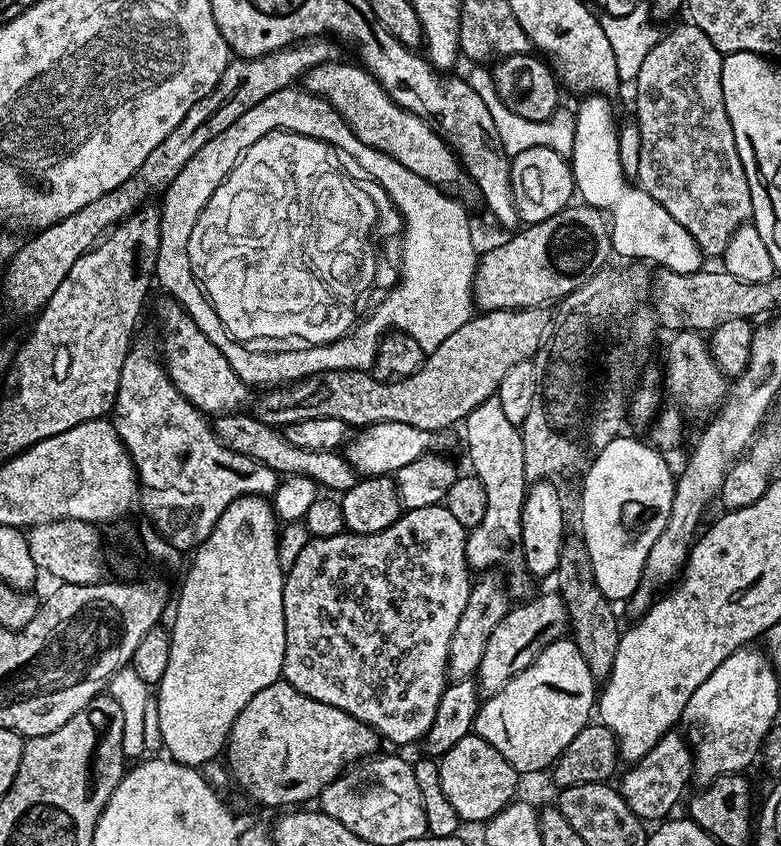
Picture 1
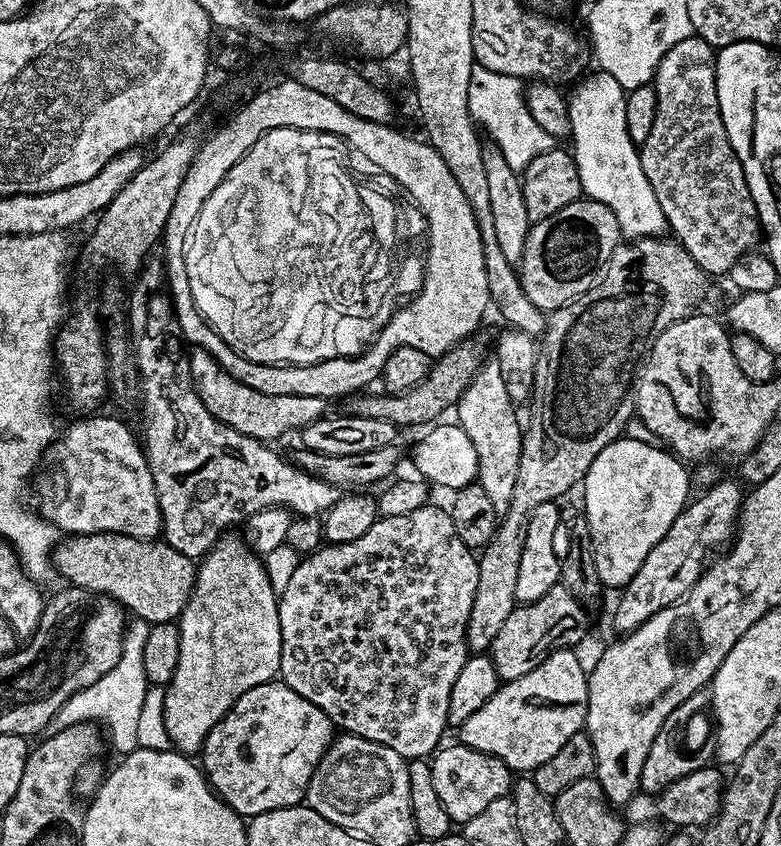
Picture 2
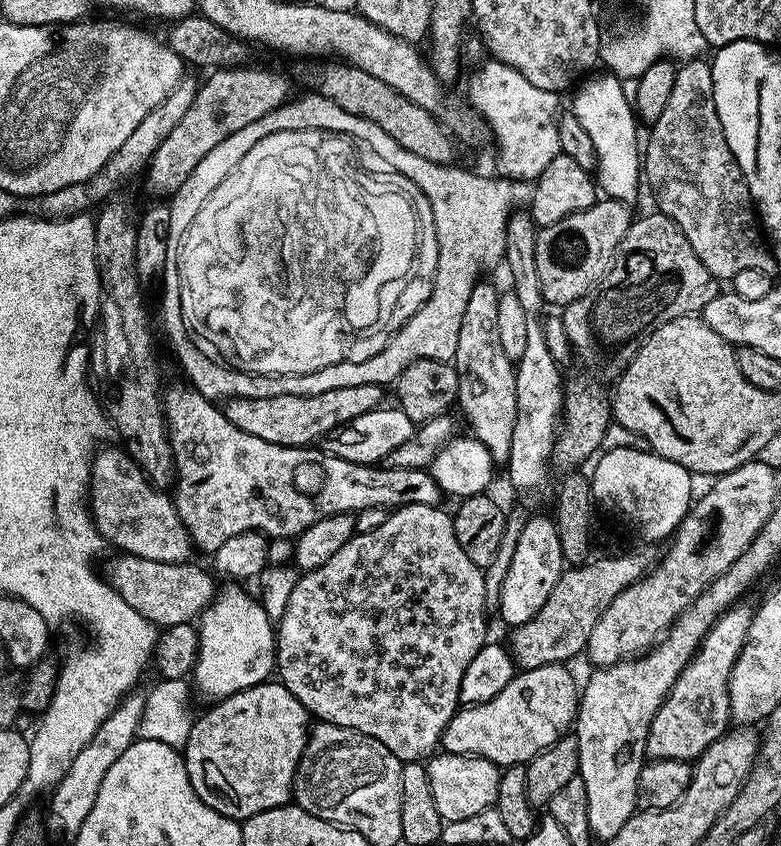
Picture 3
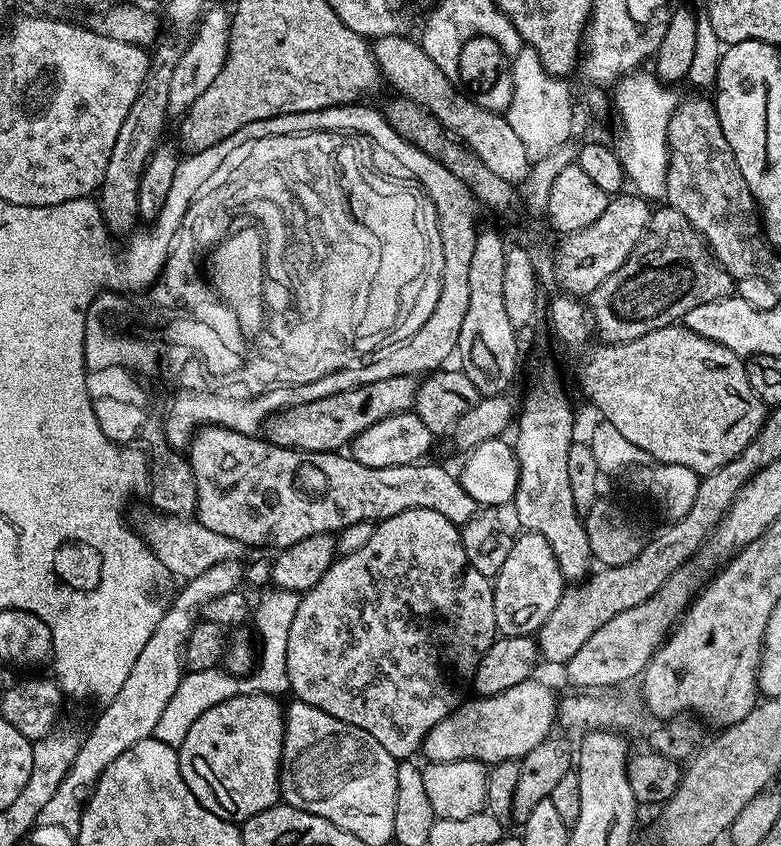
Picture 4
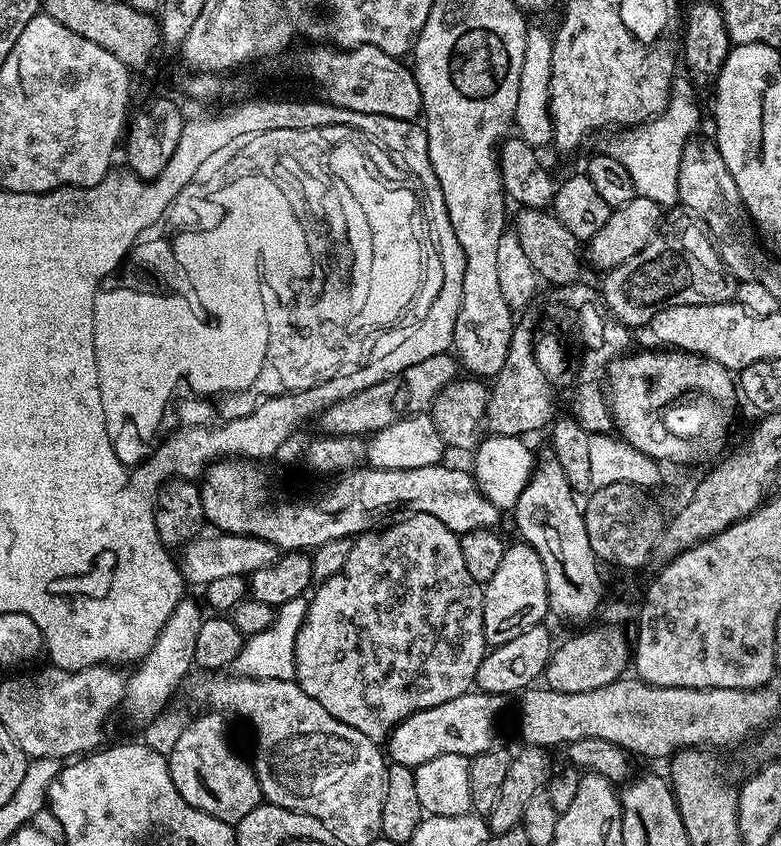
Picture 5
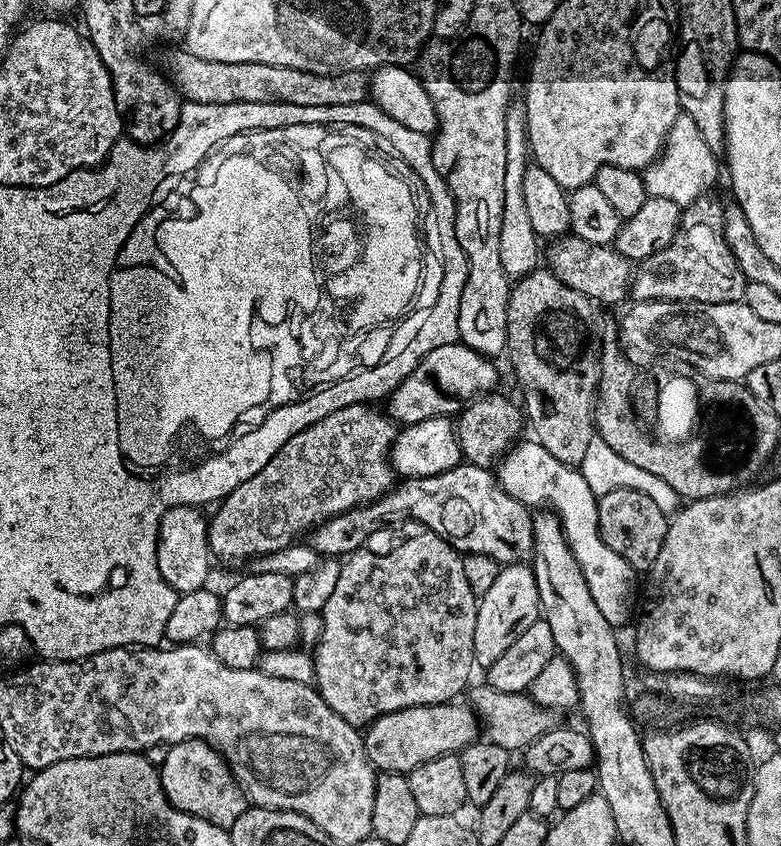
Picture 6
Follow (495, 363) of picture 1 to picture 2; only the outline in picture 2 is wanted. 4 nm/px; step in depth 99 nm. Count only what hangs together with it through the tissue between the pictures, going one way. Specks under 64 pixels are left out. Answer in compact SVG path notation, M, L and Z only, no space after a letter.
M461 339L449 352L439 357L433 363L431 371L428 372L428 377L418 386L414 386L406 392L379 394L380 396L353 394L347 397L347 411L354 416L378 418L382 422L390 422L397 426L403 426L403 424L424 424L423 426L428 426L439 421L443 417L440 415L448 407L449 411L453 406L460 403L466 386L470 386L470 382L485 363L486 357L484 357L483 350L474 341L468 339Z

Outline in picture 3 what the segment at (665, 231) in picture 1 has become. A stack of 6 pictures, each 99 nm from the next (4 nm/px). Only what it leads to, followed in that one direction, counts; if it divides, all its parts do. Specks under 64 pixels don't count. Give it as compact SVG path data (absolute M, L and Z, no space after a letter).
M593 75L575 89L571 115L582 122L582 130L586 130L586 134L590 134L590 142L594 142L594 179L599 191L613 200L632 202L640 184L642 188L642 144L636 141L638 120L620 77L603 75Z

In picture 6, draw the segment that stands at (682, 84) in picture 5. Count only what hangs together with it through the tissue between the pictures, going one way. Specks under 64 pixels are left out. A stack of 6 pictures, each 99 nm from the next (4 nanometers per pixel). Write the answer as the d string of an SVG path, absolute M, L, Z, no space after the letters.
M682 114L676 119L674 126L670 126L664 138L664 149L660 151L656 161L643 169L644 185L649 196L667 198L669 202L681 206L693 204L715 182L716 160L717 153L712 152L710 146L706 146L694 118Z

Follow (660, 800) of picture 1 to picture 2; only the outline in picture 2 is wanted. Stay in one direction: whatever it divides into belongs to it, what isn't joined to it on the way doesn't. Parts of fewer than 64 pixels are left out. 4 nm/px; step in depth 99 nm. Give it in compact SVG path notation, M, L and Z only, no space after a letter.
M700 694L691 696L662 722L662 730L658 730L658 738L654 738L650 754L646 754L646 766L642 766L641 793L659 794L670 782L678 782L678 778L686 778L686 774L694 774L694 770L709 767L710 752L704 747L710 744L710 716L707 711L700 712L700 707L706 704L702 697Z

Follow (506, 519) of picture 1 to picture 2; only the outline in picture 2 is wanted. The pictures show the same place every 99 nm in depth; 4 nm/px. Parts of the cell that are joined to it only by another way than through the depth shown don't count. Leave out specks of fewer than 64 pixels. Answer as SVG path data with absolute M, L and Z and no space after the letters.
M488 362L481 367L470 386L466 386L460 403L455 405L455 412L455 419L460 428L466 430L466 438L474 442L474 450L478 454L476 480L482 486L482 490L486 490L497 514L503 514L510 506L510 498L514 495L514 482L518 479L518 462L524 437L522 420L516 417L517 405L512 403L510 394L506 394L506 382L502 382L499 363Z

